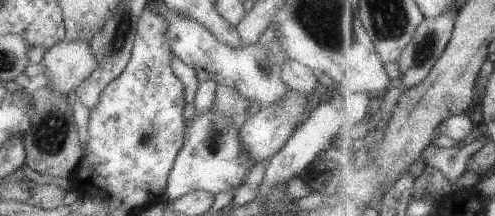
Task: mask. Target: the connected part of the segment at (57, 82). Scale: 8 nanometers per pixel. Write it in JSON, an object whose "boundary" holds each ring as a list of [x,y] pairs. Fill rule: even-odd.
{"boundary":[[[65,40],[52,46],[39,64],[45,69],[47,86],[66,97],[98,68],[90,43],[82,40]]]}

